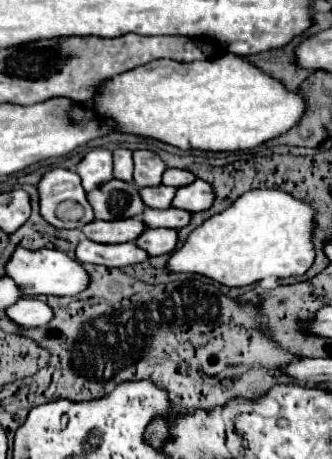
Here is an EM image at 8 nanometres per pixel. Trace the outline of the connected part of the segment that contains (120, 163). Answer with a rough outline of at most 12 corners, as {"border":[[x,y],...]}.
{"border":[[113,151],[113,177],[133,181],[133,153]]}

